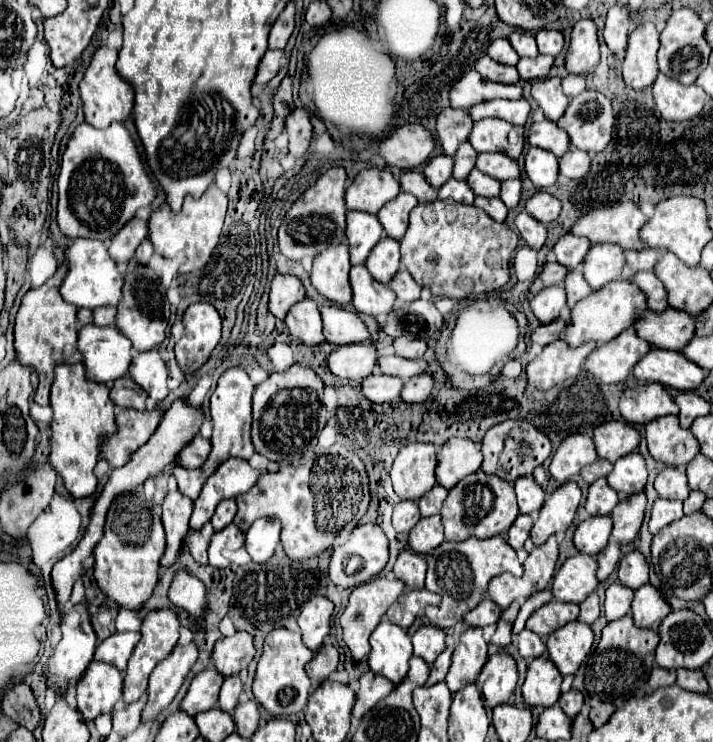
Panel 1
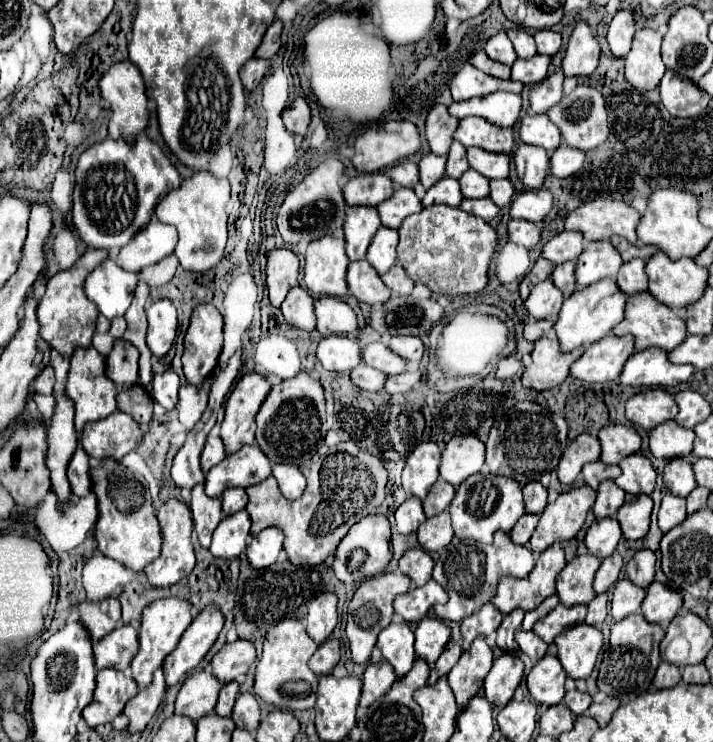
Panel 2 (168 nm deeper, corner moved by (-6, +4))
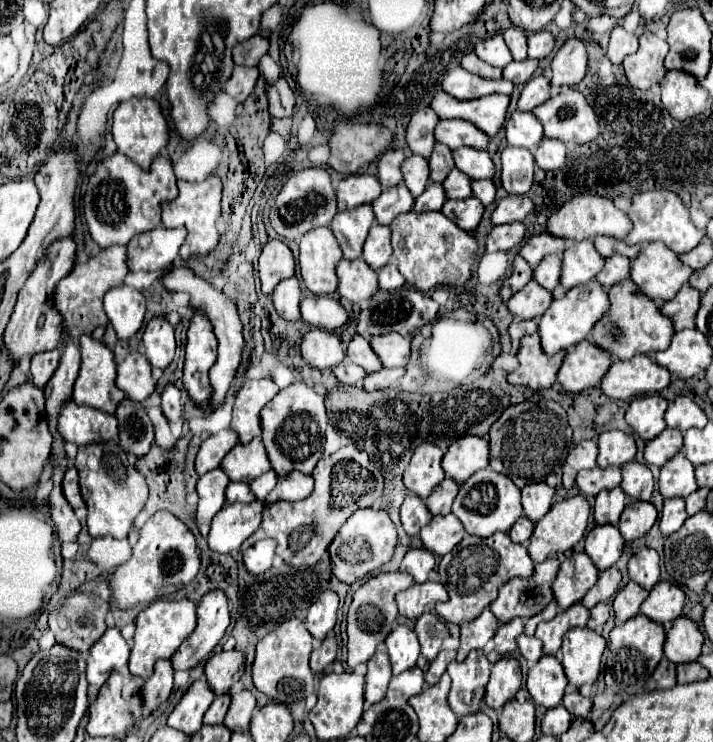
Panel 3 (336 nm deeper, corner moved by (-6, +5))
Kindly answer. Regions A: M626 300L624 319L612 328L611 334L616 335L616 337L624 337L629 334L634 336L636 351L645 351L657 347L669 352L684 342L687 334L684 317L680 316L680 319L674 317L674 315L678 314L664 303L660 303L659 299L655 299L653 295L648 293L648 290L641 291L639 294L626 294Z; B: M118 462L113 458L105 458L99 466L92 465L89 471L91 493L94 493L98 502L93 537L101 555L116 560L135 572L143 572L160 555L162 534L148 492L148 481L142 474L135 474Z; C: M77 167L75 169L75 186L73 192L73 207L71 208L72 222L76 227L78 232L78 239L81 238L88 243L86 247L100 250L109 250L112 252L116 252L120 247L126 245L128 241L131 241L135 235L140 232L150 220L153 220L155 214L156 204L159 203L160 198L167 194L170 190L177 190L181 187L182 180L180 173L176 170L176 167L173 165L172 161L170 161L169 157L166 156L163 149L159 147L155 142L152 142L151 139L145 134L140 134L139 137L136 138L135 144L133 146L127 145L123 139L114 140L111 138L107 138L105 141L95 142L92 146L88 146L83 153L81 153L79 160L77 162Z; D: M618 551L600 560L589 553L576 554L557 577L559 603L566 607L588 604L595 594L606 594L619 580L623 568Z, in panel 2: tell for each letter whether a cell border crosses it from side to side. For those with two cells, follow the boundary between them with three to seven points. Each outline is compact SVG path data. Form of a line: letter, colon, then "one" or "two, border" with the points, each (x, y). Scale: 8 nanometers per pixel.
A: one
B: one
C: one
D: two, border (601, 560), (592, 582), (592, 588), (595, 593)

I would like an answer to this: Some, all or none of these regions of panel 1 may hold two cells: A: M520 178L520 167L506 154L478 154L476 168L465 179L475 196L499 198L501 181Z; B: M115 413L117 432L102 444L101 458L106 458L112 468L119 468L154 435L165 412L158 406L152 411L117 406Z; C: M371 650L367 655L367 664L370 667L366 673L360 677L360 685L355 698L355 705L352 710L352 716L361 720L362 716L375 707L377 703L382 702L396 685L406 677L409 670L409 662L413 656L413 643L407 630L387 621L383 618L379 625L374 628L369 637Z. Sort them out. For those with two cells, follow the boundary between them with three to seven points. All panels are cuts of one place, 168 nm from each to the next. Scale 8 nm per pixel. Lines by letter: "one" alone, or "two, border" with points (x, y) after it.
A: two, border (475, 168), (488, 174), (500, 181)
B: one
C: two, border (368, 670), (387, 678), (395, 685)

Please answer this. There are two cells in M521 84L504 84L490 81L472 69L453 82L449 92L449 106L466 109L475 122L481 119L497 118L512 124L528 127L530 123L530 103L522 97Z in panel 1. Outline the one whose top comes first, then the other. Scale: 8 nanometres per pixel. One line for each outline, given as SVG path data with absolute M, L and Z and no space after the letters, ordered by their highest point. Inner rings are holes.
M472 69L453 82L449 92L449 106L470 109L473 105L493 99L523 99L521 84L504 84L490 81Z
M523 98L517 100L493 99L483 101L467 109L475 122L481 119L497 118L512 124L528 127L530 123L530 103Z

